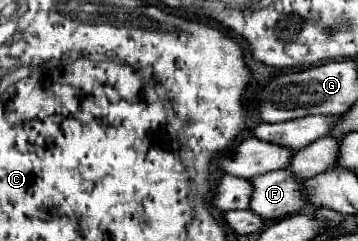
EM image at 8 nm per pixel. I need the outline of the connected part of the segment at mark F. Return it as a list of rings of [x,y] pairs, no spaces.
[[[287,168],[255,176],[251,178],[251,184],[253,184],[253,194],[249,210],[259,218],[263,218],[263,222],[273,222],[303,210],[305,202],[299,186],[303,184],[303,180],[291,178]]]

